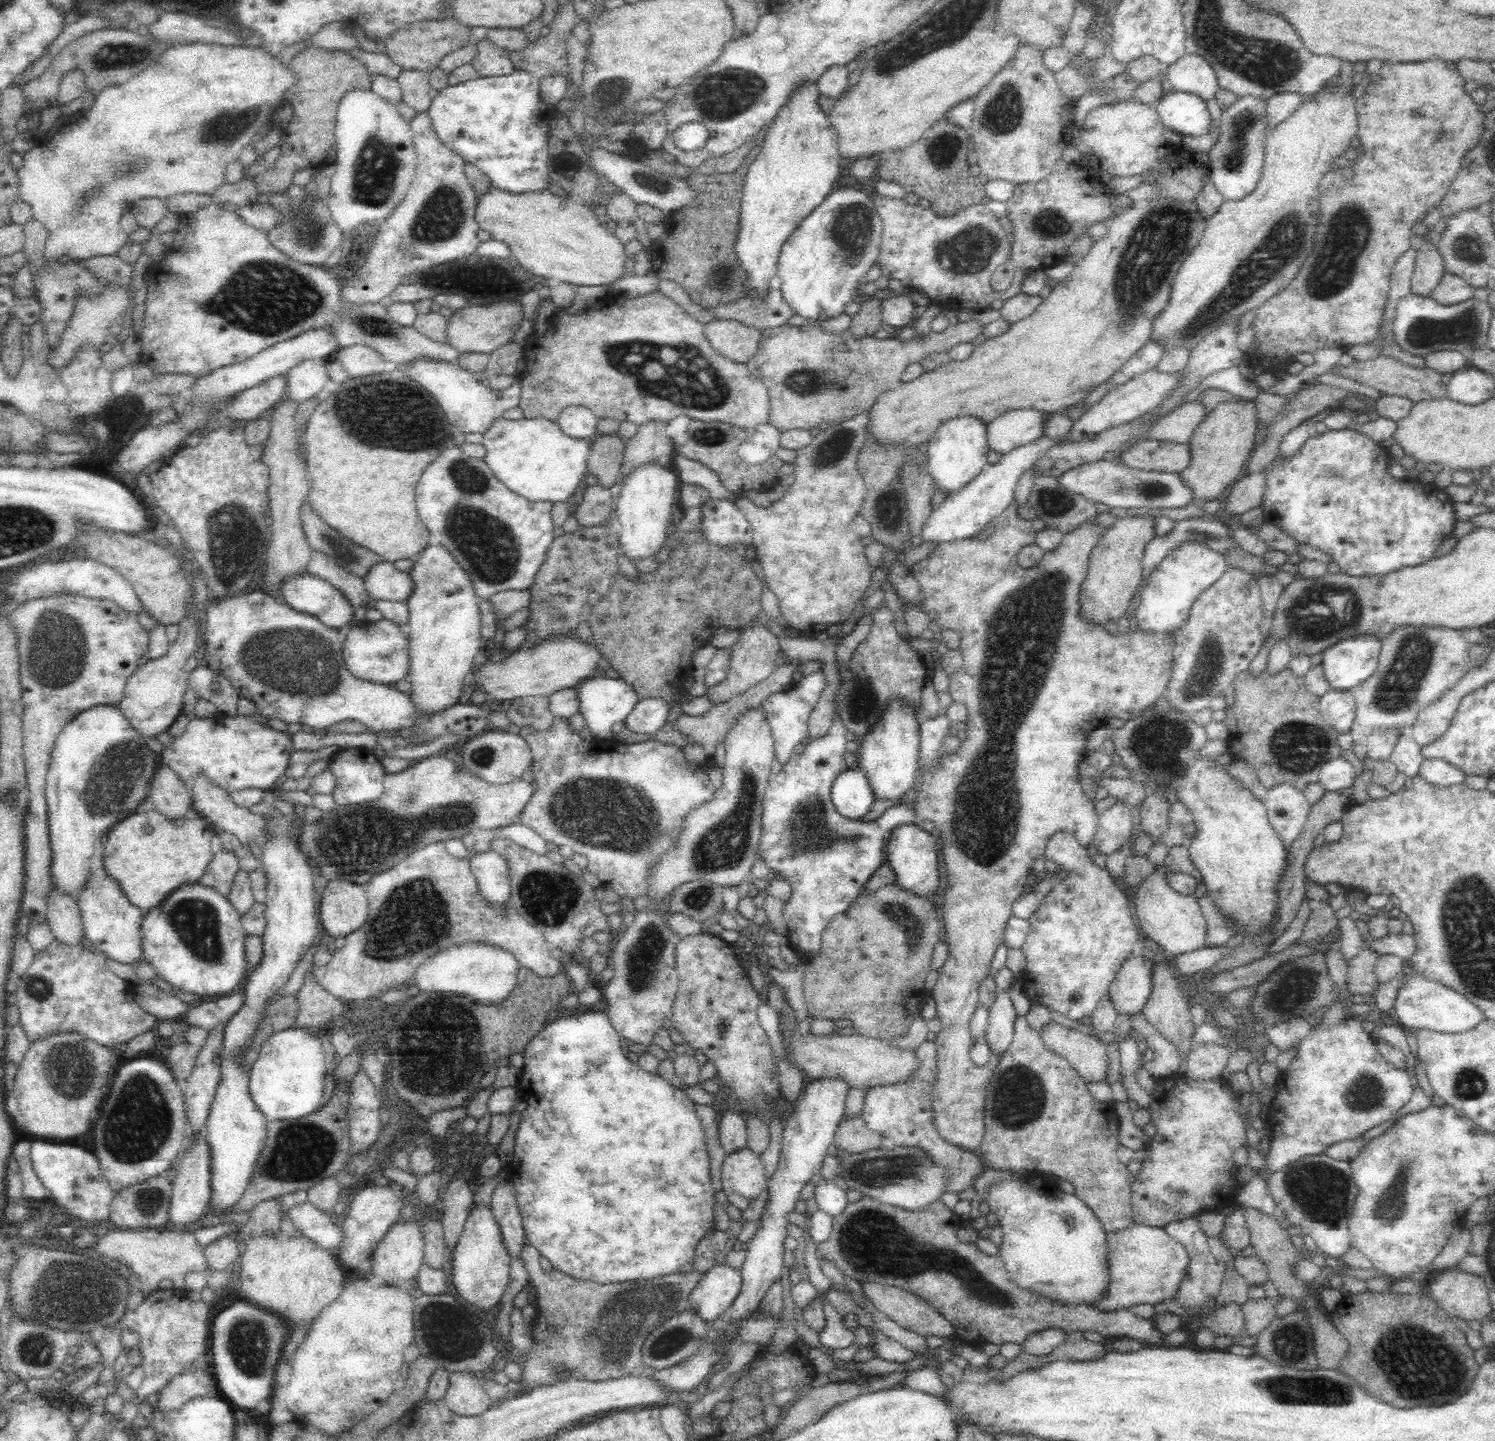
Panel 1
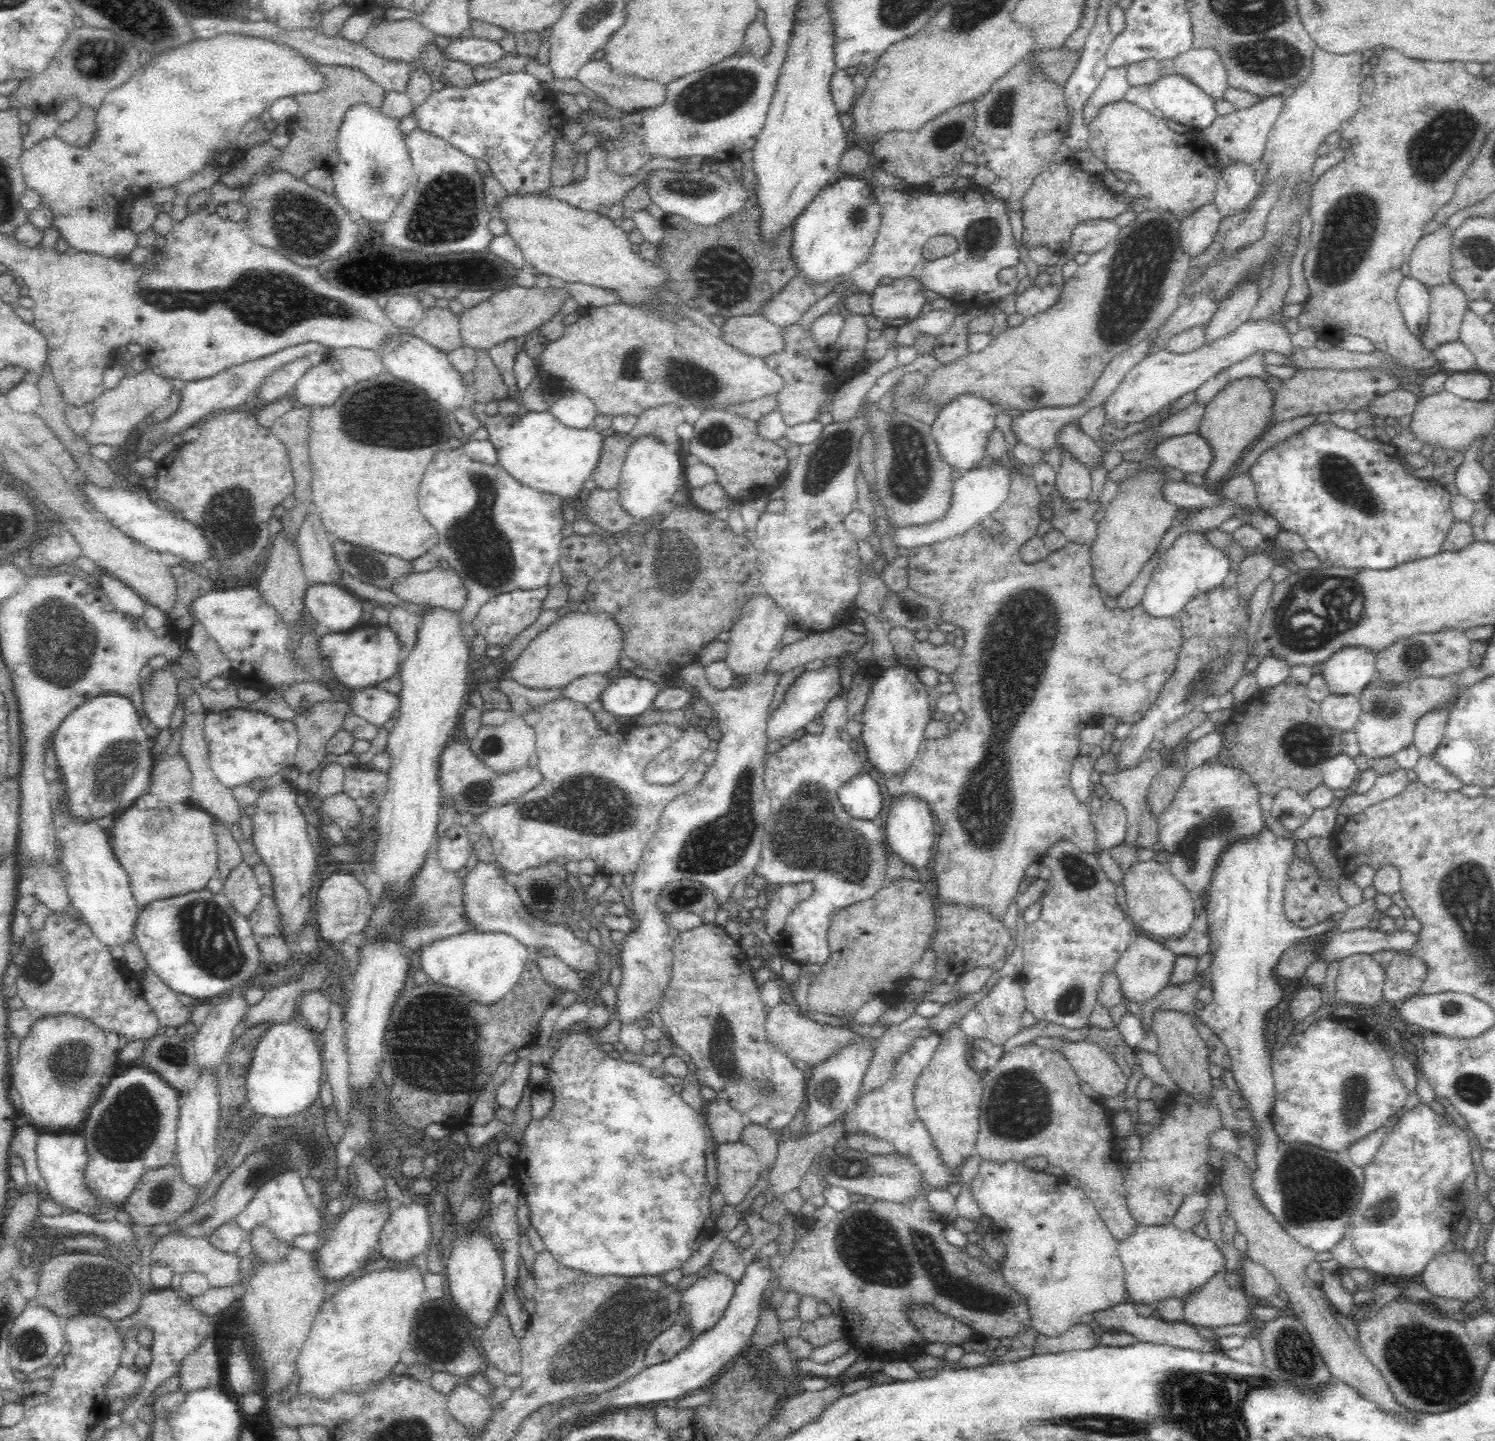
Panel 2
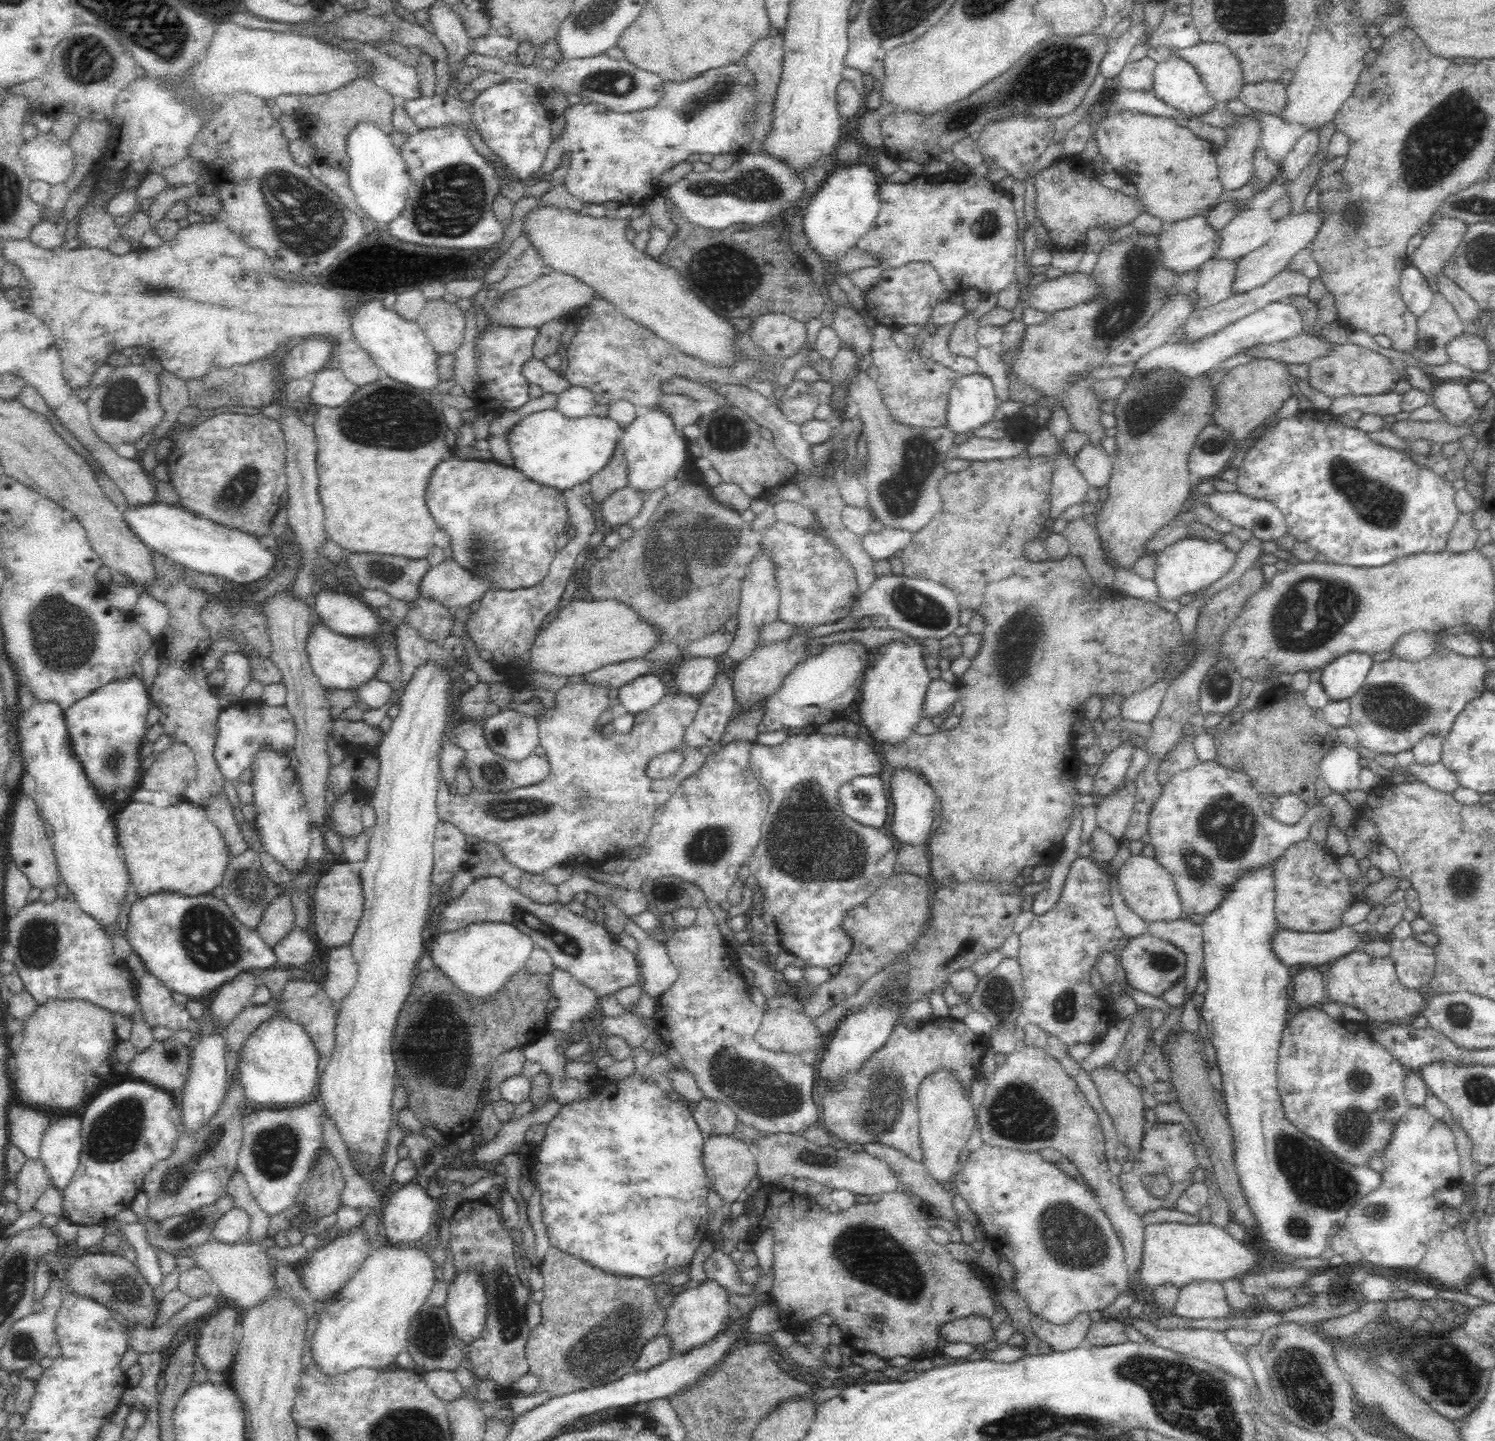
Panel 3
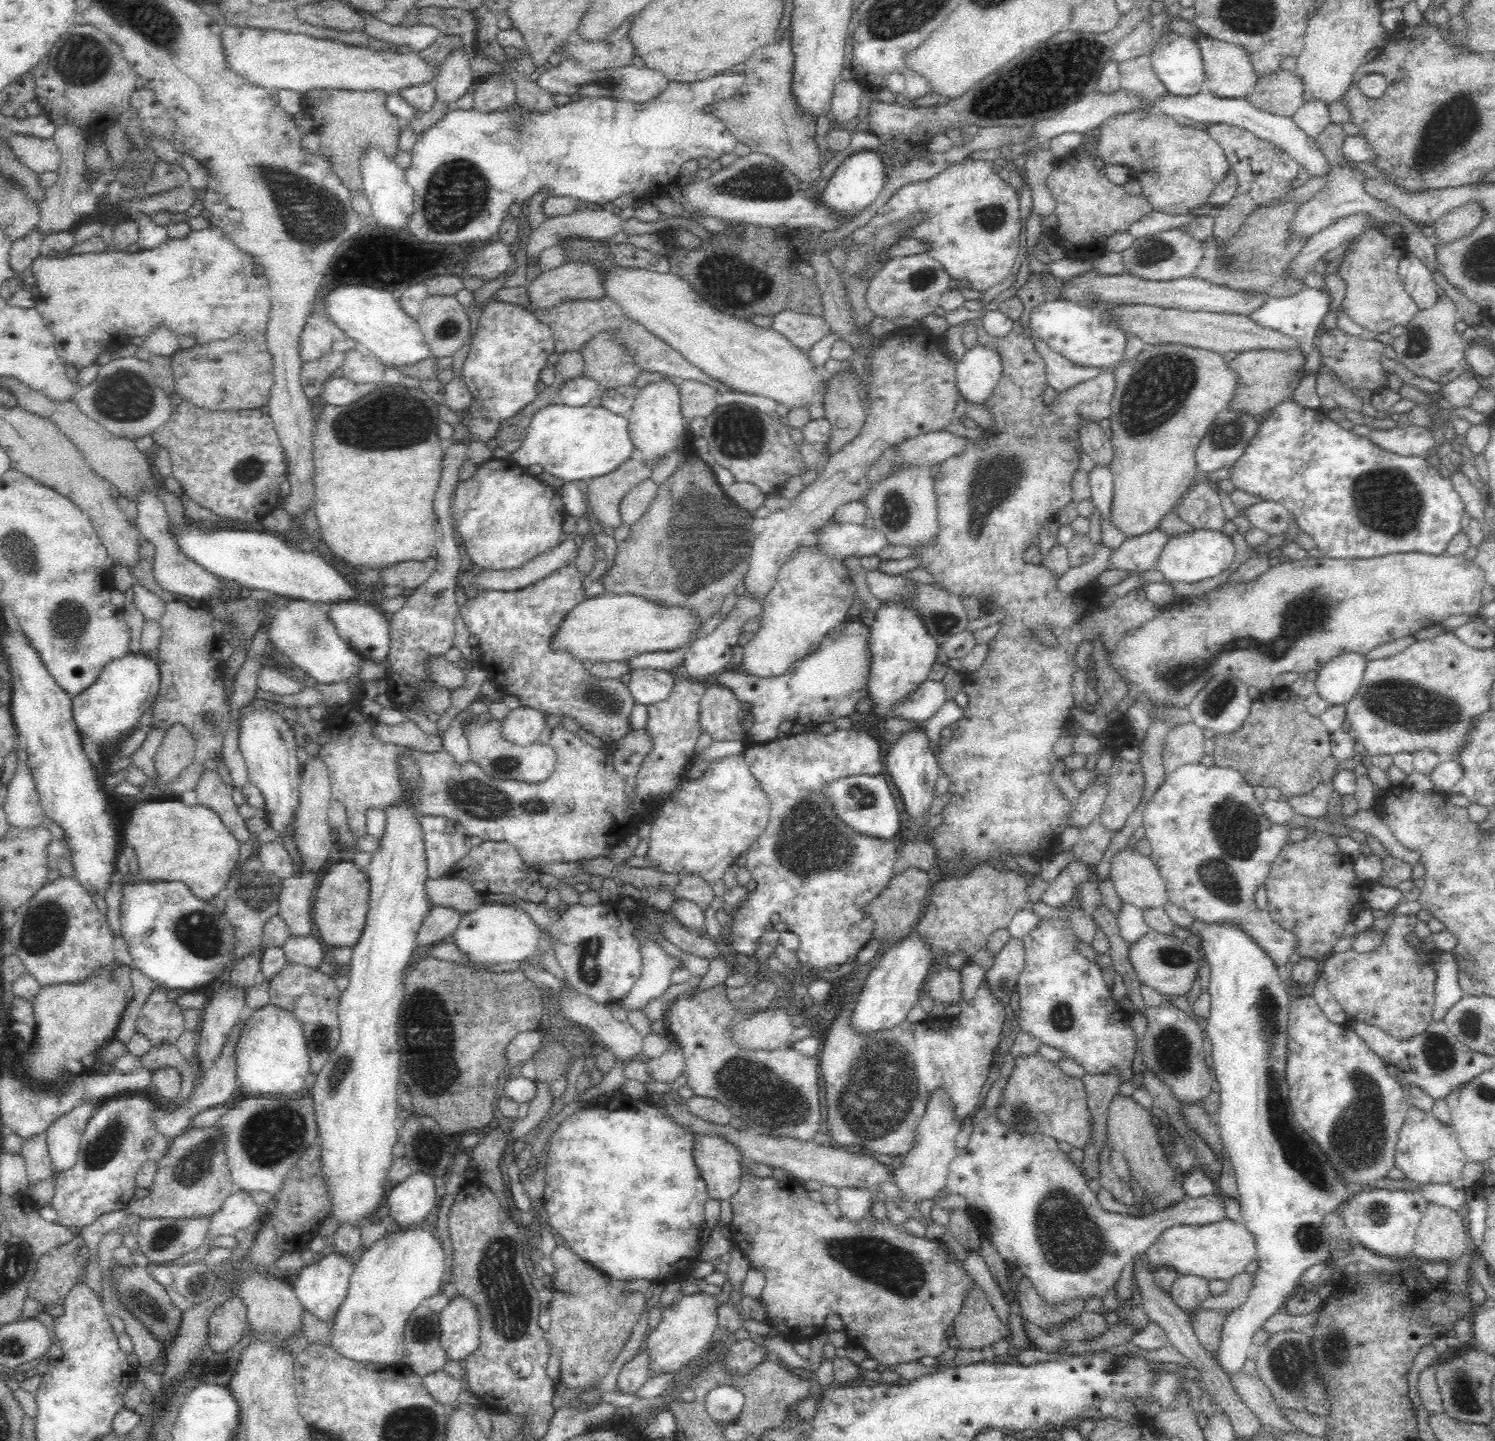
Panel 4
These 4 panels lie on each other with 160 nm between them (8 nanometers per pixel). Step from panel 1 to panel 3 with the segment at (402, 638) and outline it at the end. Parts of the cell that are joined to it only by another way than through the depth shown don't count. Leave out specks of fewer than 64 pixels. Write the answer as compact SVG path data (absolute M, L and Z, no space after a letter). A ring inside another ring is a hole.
M324 623L308 627L305 642L305 653L313 673L324 688L335 690L354 690L375 676L379 667L379 647L359 638L347 637L332 631Z

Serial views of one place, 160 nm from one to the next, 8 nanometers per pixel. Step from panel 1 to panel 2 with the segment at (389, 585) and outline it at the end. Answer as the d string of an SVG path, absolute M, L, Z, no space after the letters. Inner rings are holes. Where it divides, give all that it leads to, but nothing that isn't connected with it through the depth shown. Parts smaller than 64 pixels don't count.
M451 567L416 572L401 579L392 592L407 604L432 606L448 612L459 613L468 602L468 588Z

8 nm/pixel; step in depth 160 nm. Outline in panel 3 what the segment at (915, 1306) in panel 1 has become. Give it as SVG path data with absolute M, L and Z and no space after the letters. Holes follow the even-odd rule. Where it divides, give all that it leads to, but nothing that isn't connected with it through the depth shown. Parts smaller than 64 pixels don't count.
M979 1314L958 1317L940 1328L940 1336L947 1342L966 1342L979 1347L995 1338L990 1320L990 1317Z

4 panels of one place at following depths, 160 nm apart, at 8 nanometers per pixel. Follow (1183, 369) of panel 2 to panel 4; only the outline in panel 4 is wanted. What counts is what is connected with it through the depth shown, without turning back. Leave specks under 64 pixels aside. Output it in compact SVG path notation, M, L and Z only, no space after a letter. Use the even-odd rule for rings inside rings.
M1304 285L1302 290L1292 296L1269 297L1259 310L1250 314L1250 317L1254 317L1261 325L1282 331L1286 336L1293 338L1304 353L1309 354L1315 343L1316 332L1321 328L1330 310L1330 302L1332 302L1332 290L1327 287L1312 288Z

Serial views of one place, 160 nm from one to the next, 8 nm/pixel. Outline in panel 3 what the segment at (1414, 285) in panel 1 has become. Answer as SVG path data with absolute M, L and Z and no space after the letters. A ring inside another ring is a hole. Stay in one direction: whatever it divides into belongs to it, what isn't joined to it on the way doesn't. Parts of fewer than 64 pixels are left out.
M1440 217L1434 220L1433 225L1410 261L1430 281L1430 288L1436 290L1437 284L1433 280L1435 274L1442 271L1444 263L1466 237L1471 224L1456 217Z

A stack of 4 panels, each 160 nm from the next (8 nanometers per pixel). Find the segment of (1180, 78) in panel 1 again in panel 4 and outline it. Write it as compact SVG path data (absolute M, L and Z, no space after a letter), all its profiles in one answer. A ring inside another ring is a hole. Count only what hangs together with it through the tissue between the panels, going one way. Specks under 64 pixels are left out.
M1210 37L1196 39L1204 61L1204 89L1219 98L1245 98L1255 87L1258 73L1252 65L1251 56L1241 47Z

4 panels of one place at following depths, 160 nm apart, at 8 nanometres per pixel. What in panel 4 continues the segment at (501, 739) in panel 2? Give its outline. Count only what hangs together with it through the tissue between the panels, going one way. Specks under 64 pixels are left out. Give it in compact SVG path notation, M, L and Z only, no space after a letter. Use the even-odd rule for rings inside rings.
M524 705L511 710L503 722L506 737L520 744L528 744L538 740L546 728L546 714Z

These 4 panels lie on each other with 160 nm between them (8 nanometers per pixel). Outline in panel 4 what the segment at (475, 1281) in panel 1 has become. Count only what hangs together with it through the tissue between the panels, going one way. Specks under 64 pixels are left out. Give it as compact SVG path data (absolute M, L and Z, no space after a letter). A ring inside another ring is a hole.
M456 1296L441 1310L441 1349L450 1360L461 1362L479 1346L479 1320L474 1305Z

